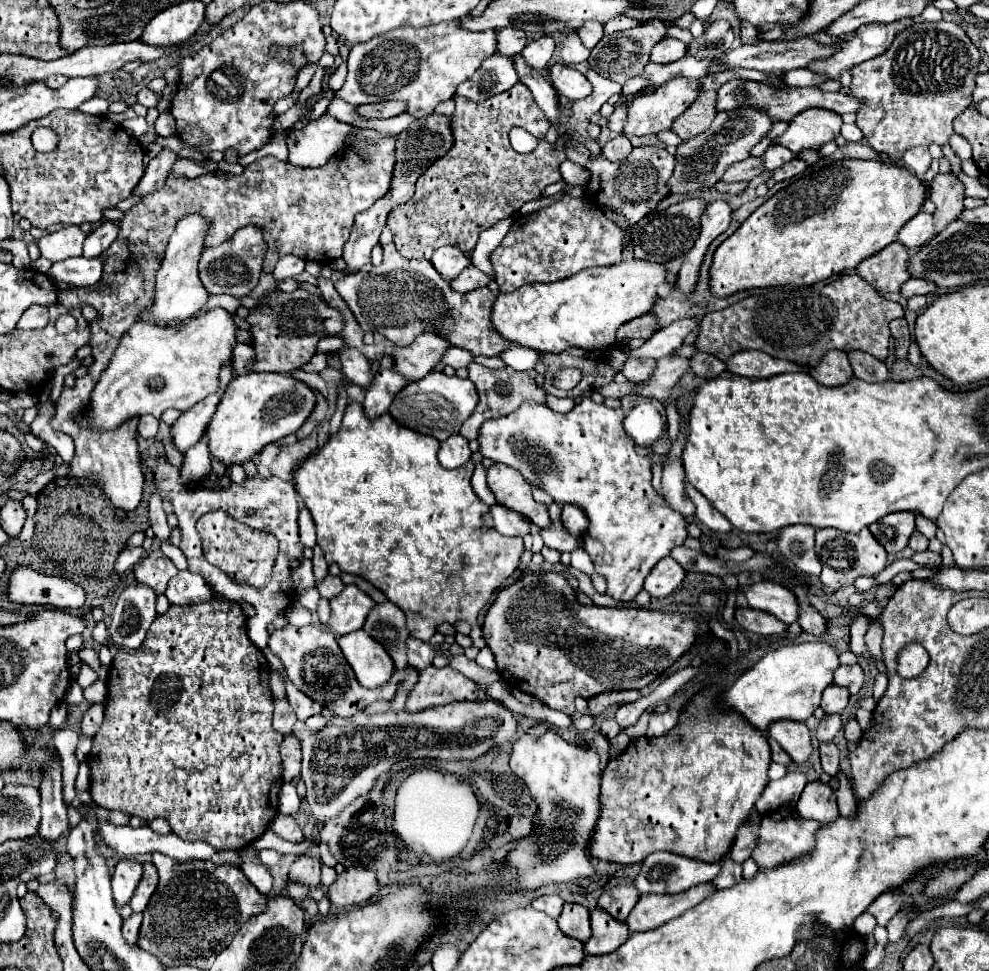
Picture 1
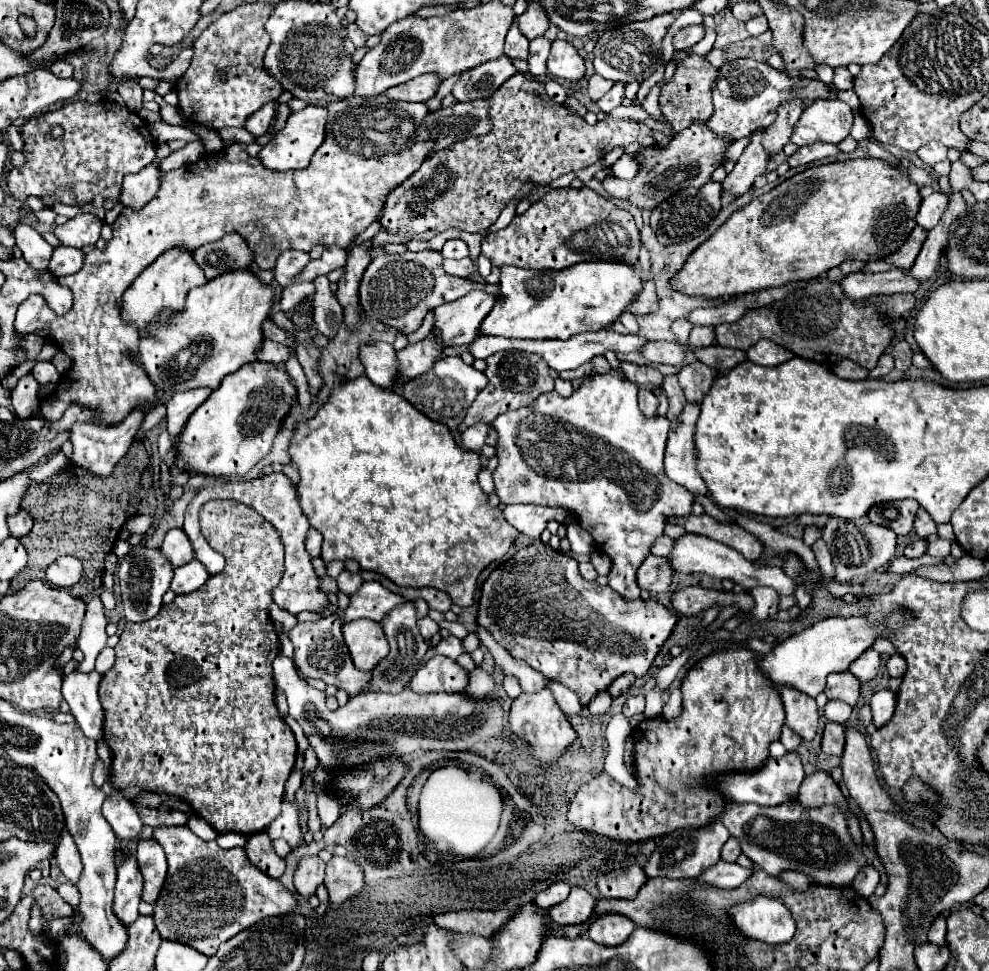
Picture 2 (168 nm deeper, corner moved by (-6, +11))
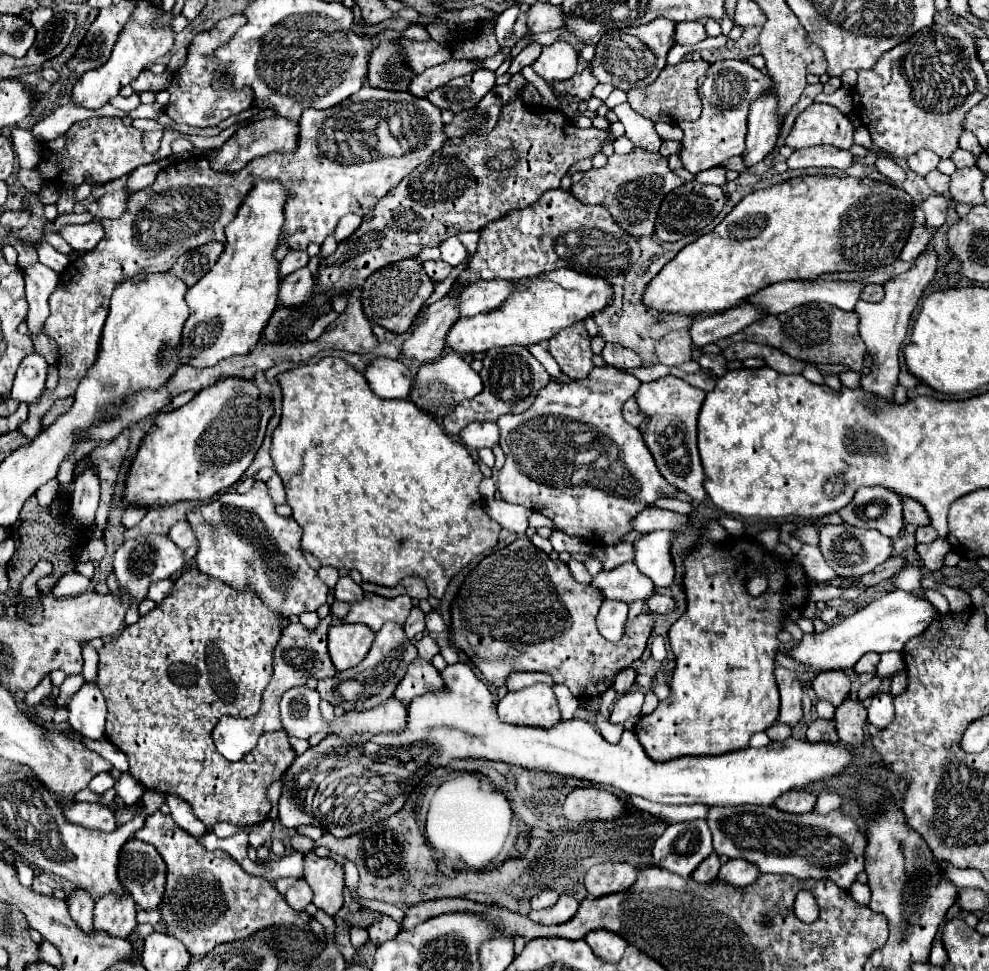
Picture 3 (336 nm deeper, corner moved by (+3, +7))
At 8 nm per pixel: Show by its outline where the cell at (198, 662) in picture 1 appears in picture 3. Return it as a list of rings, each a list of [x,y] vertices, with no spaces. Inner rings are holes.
[[[185,570],[177,580],[175,580],[175,586],[173,586],[173,592],[161,602],[157,604],[149,614],[141,616],[137,624],[133,626],[125,626],[123,632],[119,634],[119,638],[113,638],[109,642],[105,642],[105,646],[99,650],[99,672],[97,672],[97,686],[101,688],[103,696],[105,696],[105,702],[107,702],[107,722],[105,722],[105,738],[115,744],[127,758],[129,758],[129,774],[139,782],[143,784],[145,788],[149,790],[157,790],[161,794],[175,794],[179,798],[183,798],[185,802],[191,804],[195,816],[205,822],[207,828],[213,828],[217,822],[229,822],[229,824],[235,824],[235,826],[251,826],[251,824],[261,824],[267,820],[269,816],[269,810],[271,810],[271,804],[267,800],[267,788],[273,780],[277,780],[279,776],[283,776],[289,768],[289,764],[293,764],[295,760],[295,752],[289,744],[289,738],[287,738],[287,732],[285,730],[277,730],[277,732],[263,732],[259,742],[257,742],[257,748],[253,752],[249,752],[243,760],[239,762],[229,762],[225,760],[213,740],[211,740],[211,732],[213,732],[213,726],[217,724],[219,716],[241,716],[241,718],[249,718],[249,716],[255,716],[259,712],[259,706],[261,706],[261,694],[265,690],[265,686],[269,684],[271,680],[271,672],[273,672],[273,648],[277,644],[281,636],[281,630],[279,630],[279,614],[277,612],[271,612],[269,608],[265,608],[265,604],[261,604],[261,598],[253,592],[253,590],[243,590],[243,592],[237,592],[235,588],[229,588],[227,584],[221,584],[221,580],[217,578],[209,578],[205,574],[201,574],[199,570]]]

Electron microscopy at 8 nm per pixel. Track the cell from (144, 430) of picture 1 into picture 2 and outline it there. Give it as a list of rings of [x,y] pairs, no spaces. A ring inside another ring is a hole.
[[[132,412],[124,418],[124,422],[118,424],[74,424],[72,434],[70,434],[70,442],[74,446],[74,454],[72,454],[72,462],[74,466],[80,466],[100,478],[106,478],[112,474],[116,462],[130,450],[130,442],[134,440],[140,424],[142,424],[144,412]]]

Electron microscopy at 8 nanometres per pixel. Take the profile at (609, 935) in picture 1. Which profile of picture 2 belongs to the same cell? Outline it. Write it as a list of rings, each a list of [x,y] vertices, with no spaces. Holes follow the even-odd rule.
[[[606,914],[594,920],[588,928],[588,936],[602,946],[620,946],[634,932],[634,924],[618,914]]]

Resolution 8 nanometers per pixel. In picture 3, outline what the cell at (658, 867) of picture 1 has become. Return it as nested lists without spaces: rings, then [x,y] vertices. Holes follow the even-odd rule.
[[[705,820],[677,822],[653,844],[653,864],[689,878],[691,872],[713,852],[711,832]]]

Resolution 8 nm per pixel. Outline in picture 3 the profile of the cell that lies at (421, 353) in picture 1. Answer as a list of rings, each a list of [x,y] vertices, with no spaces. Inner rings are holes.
[[[481,280],[463,288],[461,300],[457,300],[457,312],[461,316],[477,316],[489,312],[503,304],[503,300],[513,290],[513,284],[507,280]]]

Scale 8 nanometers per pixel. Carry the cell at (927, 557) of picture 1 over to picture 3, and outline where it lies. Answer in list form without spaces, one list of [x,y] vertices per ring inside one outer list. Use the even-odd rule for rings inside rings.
[[[895,554],[895,556],[891,556],[885,564],[877,566],[873,572],[865,574],[865,576],[859,580],[859,584],[865,584],[865,586],[875,586],[875,584],[879,584],[879,582],[883,582],[883,580],[893,578],[897,572],[901,572],[901,570],[903,570],[903,566],[905,566],[905,558]]]

